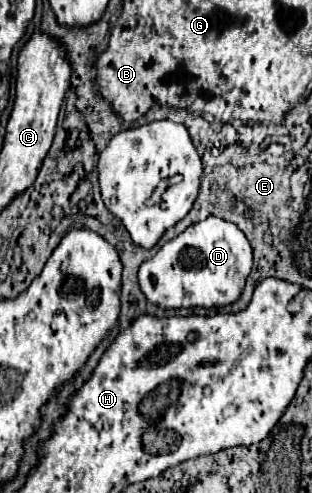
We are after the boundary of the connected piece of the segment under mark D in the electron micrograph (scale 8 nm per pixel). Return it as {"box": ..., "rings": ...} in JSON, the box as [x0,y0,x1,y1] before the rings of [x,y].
{"box":[139,217,253,309],"rings":[[[219,217],[189,225],[181,235],[167,241],[139,267],[139,285],[147,301],[161,309],[217,309],[235,303],[251,273],[253,249],[245,233]]]}

